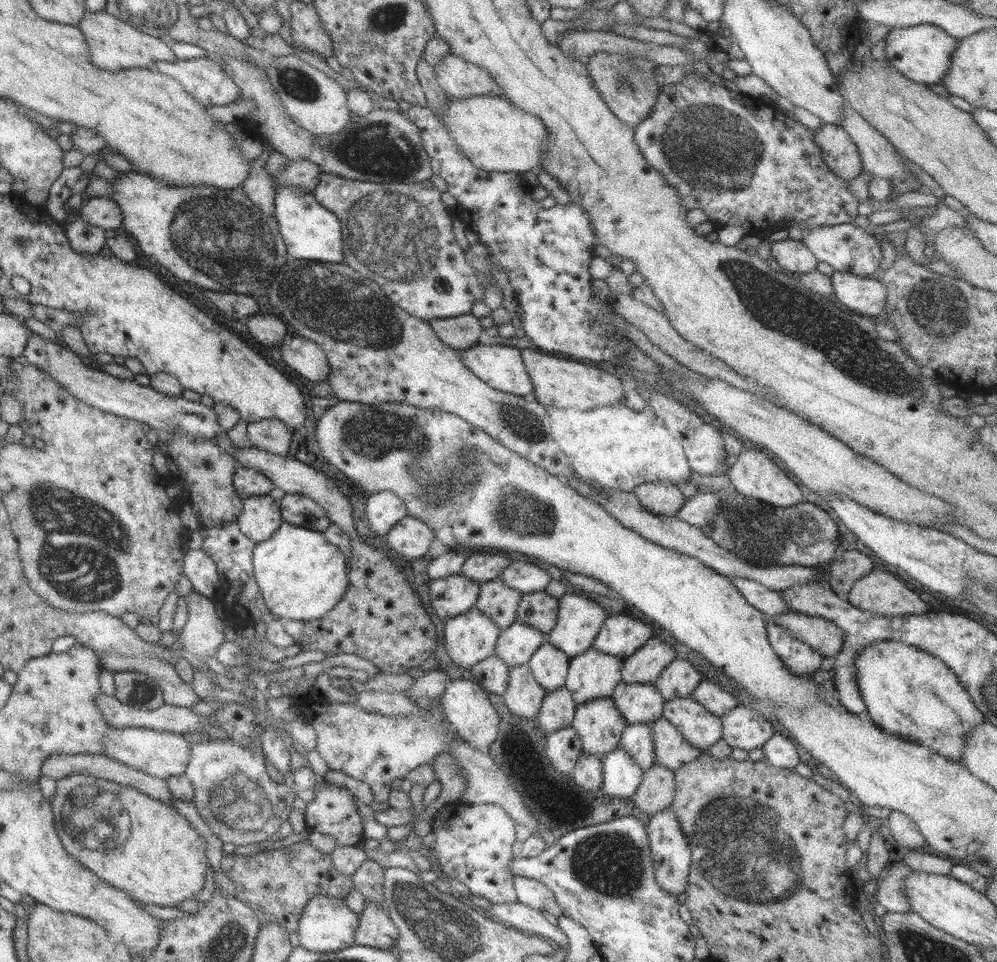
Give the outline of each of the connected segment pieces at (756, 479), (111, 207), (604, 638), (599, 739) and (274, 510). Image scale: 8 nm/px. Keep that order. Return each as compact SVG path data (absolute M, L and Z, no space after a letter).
M746 445L743 451L738 454L738 460L734 462L726 473L730 483L735 490L744 496L752 496L754 499L770 503L774 506L791 507L800 504L803 500L800 486L786 475L786 472L778 466L778 462L773 462L773 457L766 451Z
M110 196L84 199L79 212L80 218L92 226L122 231L124 218L121 207Z
M614 614L604 621L593 648L624 659L652 638L652 626L626 614Z
M608 697L577 705L572 727L582 740L583 752L604 758L619 747L627 724L614 700Z
M268 495L243 499L242 513L237 518L243 534L254 543L269 540L282 525L280 501Z

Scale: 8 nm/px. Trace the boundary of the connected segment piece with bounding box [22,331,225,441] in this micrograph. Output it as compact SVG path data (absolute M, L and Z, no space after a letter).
M30 332L28 344L22 354L35 368L40 368L50 374L52 380L56 380L62 388L77 400L88 407L96 408L115 416L134 420L142 424L148 424L152 429L162 429L168 432L184 432L191 438L206 438L216 441L222 429L212 407L204 406L200 401L191 402L183 397L171 398L162 395L150 385L137 384L134 380L120 379L90 364L82 363L80 355L66 347L61 342L50 342L35 332Z

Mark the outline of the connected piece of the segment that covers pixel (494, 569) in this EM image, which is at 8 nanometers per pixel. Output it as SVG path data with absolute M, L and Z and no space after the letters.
M474 551L462 565L461 574L476 582L485 583L500 578L511 562L512 559L508 558L504 552Z

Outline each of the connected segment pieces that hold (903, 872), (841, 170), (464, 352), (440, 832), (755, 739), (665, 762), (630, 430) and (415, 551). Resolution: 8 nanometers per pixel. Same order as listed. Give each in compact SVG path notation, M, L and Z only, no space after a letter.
M893 857L884 876L878 878L878 890L875 893L878 902L892 913L911 912L911 903L905 892L906 880L913 874L913 870L899 857Z
M836 124L822 125L814 130L814 141L822 149L822 159L828 169L842 179L852 180L862 173L862 159L856 143Z
M479 342L460 349L462 361L479 379L500 392L524 397L535 390L520 352L513 346Z
M460 801L444 805L432 823L435 849L441 870L446 876L462 882L472 894L483 896L494 904L517 903L510 860L516 842L515 820L498 804L468 804Z
M748 703L729 710L721 716L723 738L732 748L754 750L775 735L774 726Z
M663 716L650 724L654 730L654 752L662 766L677 771L682 765L696 760L706 750L690 744L681 732Z
M615 403L590 411L556 408L548 414L553 440L568 456L578 477L624 492L644 483L678 484L690 479L693 471L684 447L649 408L635 412L624 404Z
M406 515L387 533L386 544L398 556L418 560L429 552L430 545L435 539L433 531L422 520Z

